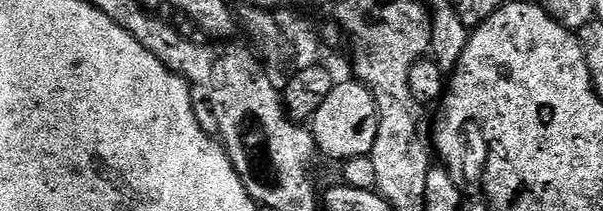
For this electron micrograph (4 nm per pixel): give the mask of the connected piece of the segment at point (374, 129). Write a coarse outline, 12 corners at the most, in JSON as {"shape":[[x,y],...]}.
{"shape":[[338,80],[311,118],[316,152],[338,163],[370,156],[375,99]]}

